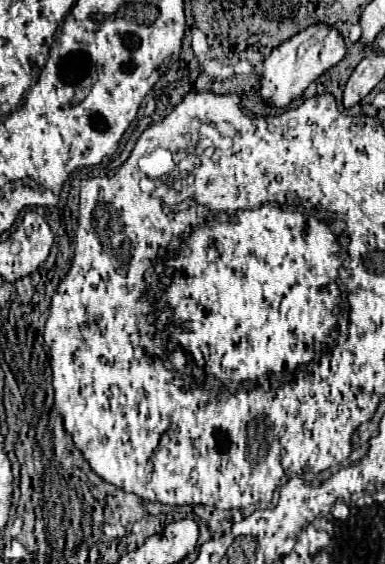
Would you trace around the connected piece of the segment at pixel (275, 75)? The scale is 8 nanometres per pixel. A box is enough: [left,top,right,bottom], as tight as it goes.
[259,24,345,108]

